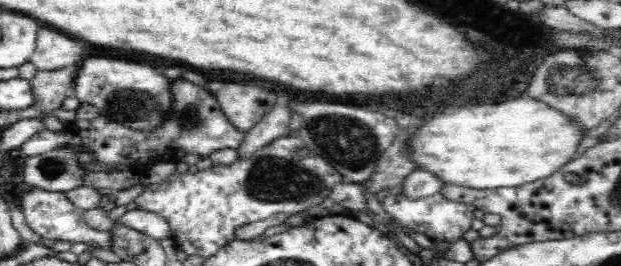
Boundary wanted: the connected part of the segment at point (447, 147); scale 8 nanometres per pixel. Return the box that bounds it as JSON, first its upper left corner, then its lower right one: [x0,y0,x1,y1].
[408,94,581,190]

